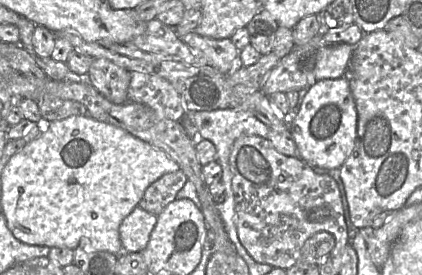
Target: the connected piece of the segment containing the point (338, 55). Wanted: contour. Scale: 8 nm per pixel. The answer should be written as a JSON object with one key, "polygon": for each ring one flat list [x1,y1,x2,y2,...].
{"polygon":[[347,43,323,45,317,51,314,75,317,81,344,77,354,46]]}

